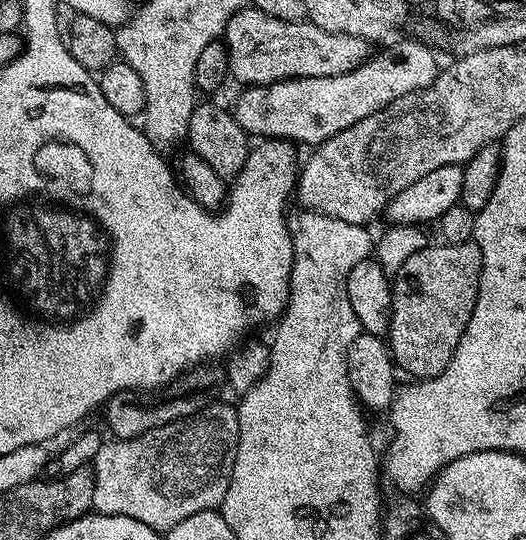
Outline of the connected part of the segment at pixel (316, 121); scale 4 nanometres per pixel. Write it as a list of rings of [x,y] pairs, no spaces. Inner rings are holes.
[[[424,40],[396,41],[389,43],[394,45],[386,44],[386,49],[378,57],[376,54],[371,63],[355,67],[350,73],[334,77],[291,77],[274,85],[242,88],[231,104],[233,117],[239,127],[257,139],[291,141],[308,147],[321,145],[349,125],[359,123],[359,119],[367,119],[367,115],[378,109],[378,102],[388,103],[407,91],[426,89],[437,77],[439,64]],[[373,93],[378,102],[373,102]]]

